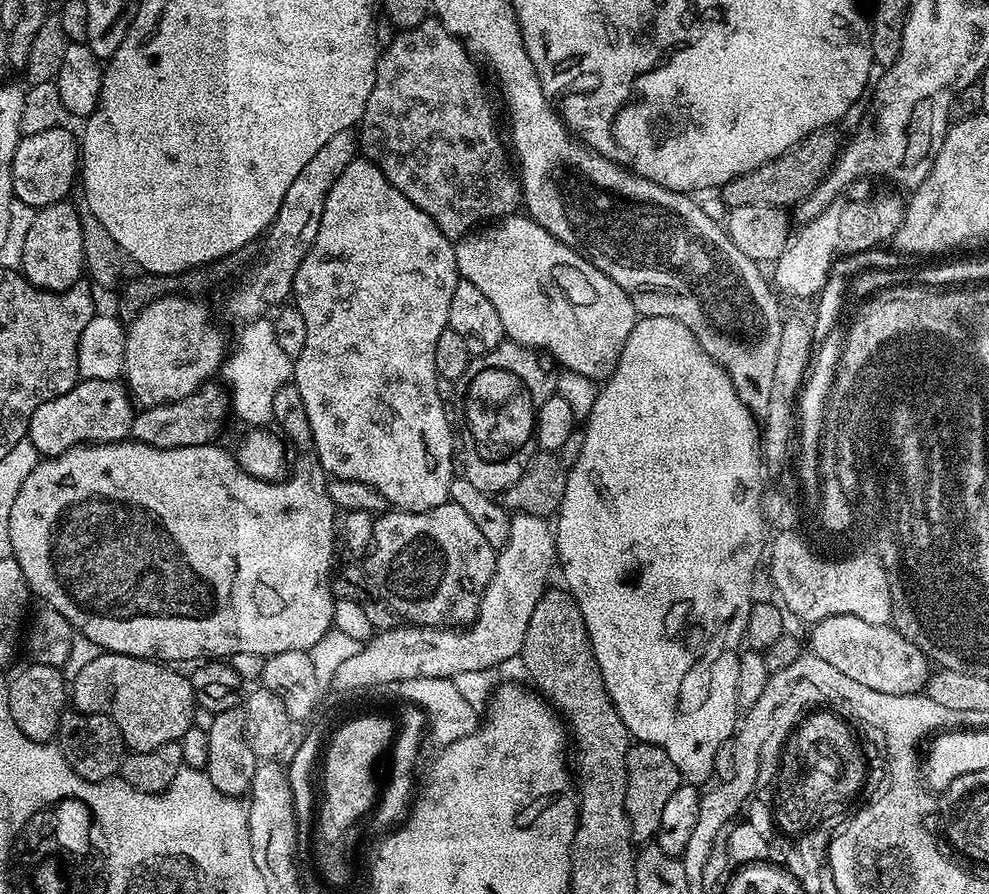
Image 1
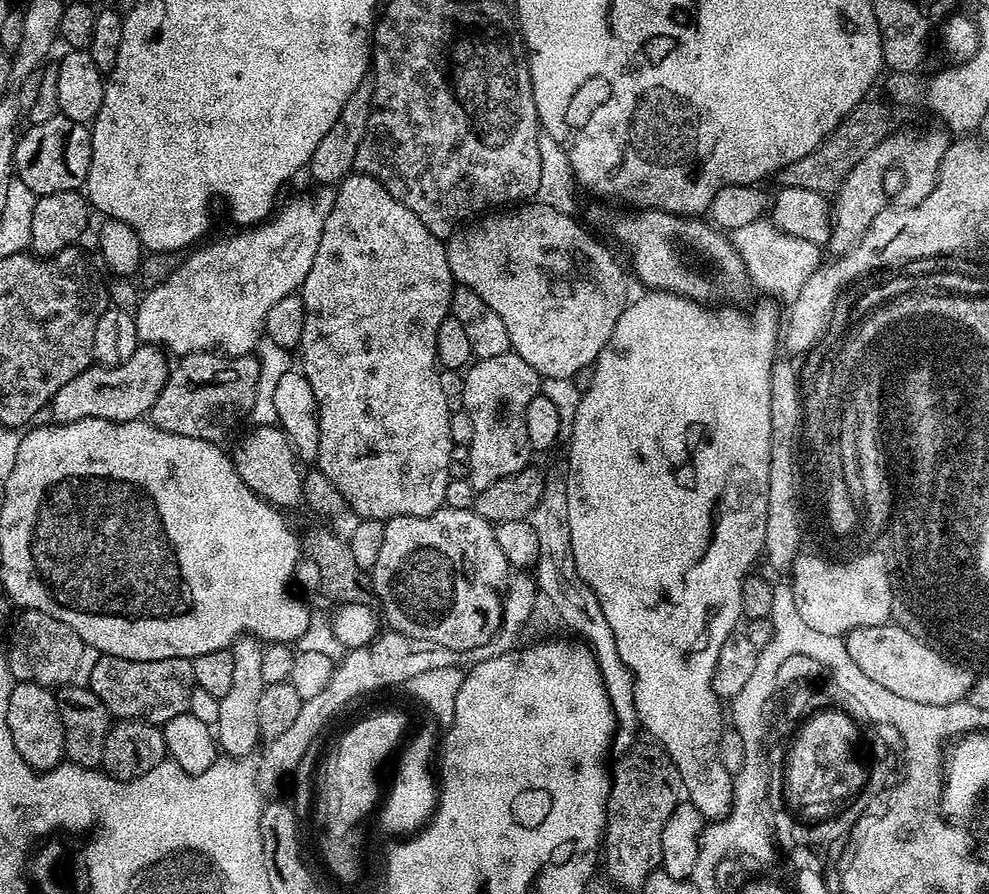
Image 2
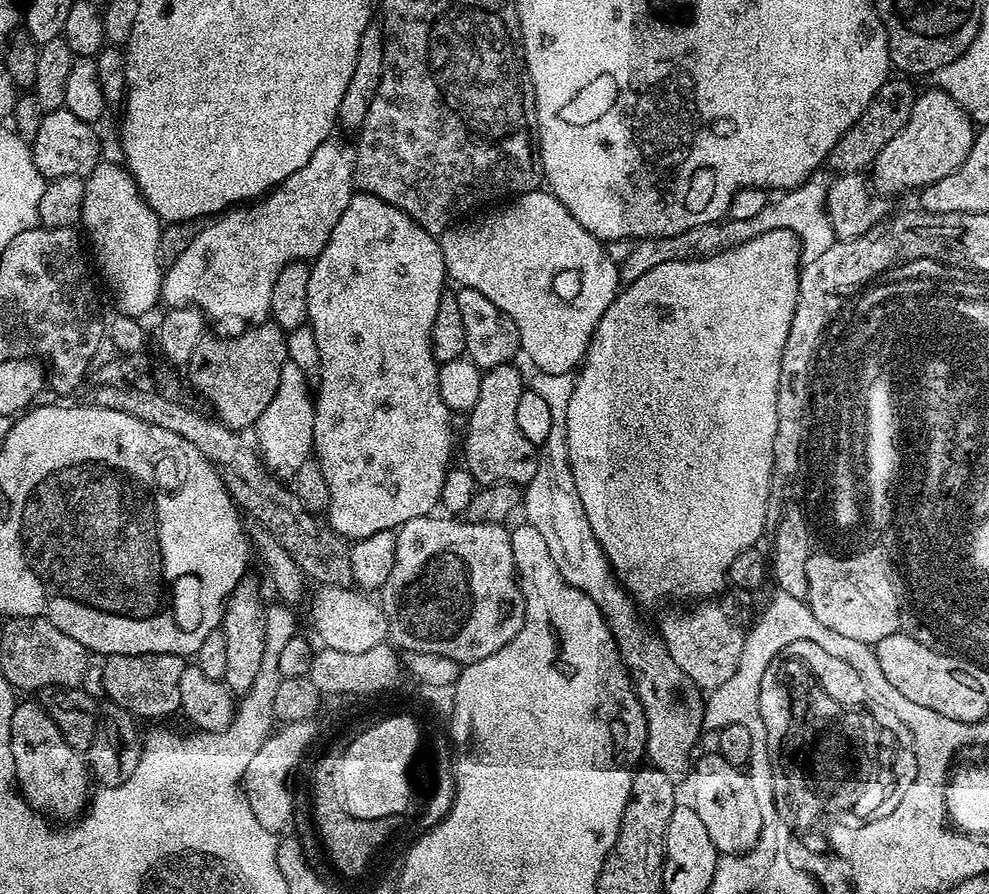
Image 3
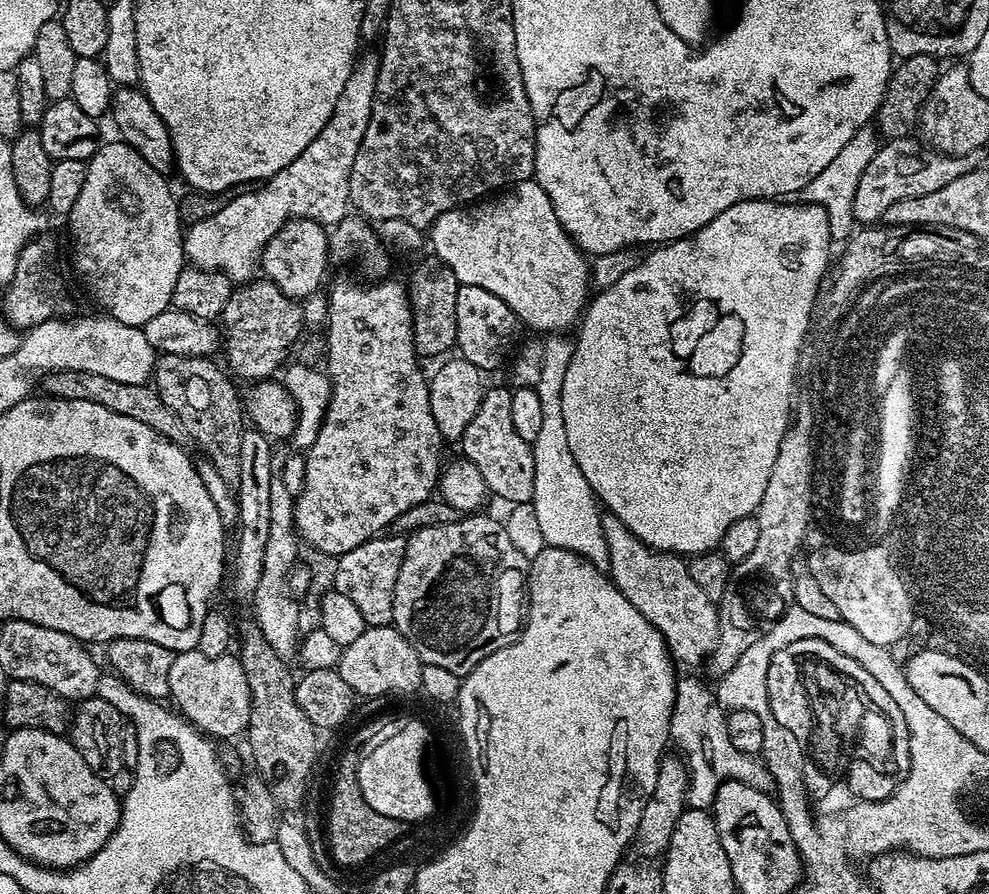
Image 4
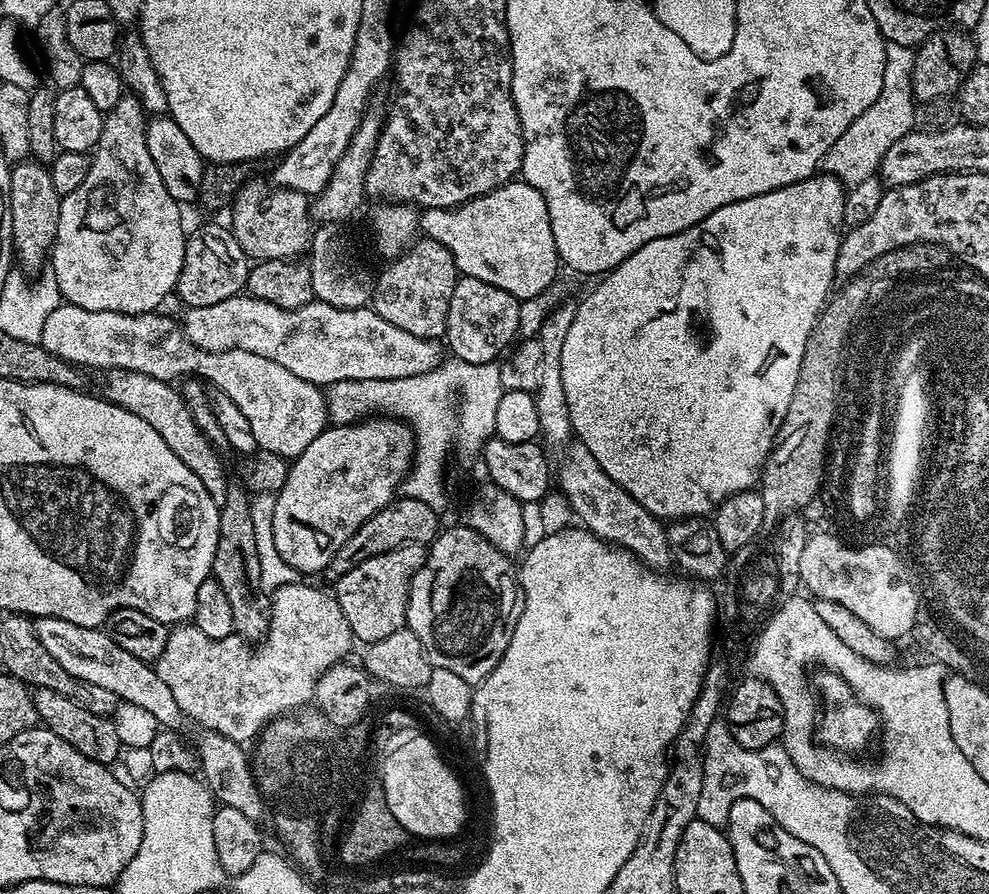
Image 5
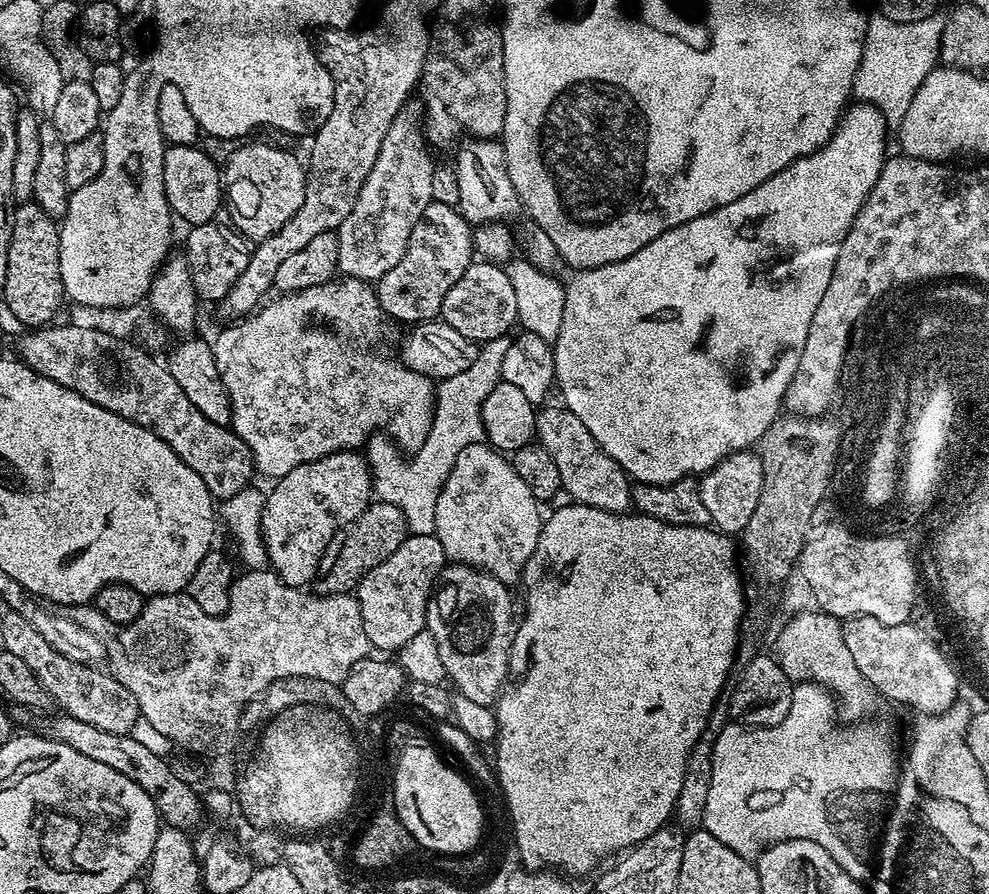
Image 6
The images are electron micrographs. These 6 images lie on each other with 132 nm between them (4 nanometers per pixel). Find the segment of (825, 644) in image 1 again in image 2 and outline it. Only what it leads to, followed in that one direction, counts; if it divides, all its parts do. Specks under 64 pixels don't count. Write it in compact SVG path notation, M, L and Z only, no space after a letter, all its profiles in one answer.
M896 623L878 626L862 626L844 636L846 650L866 678L874 678L878 686L898 694L898 698L910 698L910 702L926 702L926 706L946 706L965 699L972 688L973 673L964 664L940 660L936 651L928 652L924 644L916 644L912 636L896 632Z

